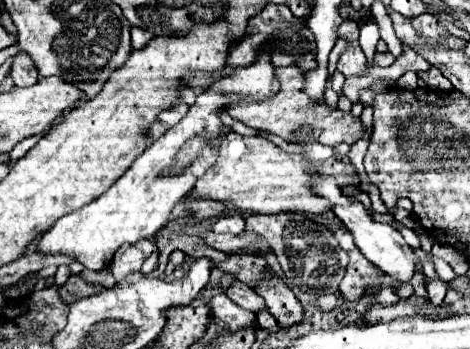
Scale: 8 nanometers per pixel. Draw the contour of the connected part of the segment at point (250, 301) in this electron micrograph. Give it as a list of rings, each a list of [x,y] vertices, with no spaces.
[[[236,282],[236,284],[234,284],[234,290],[230,292],[230,300],[232,300],[234,304],[238,304],[240,308],[246,308],[246,310],[250,310],[250,312],[254,312],[254,314],[266,310],[264,298],[258,296],[252,288],[248,288],[248,286],[242,284],[242,282]]]

